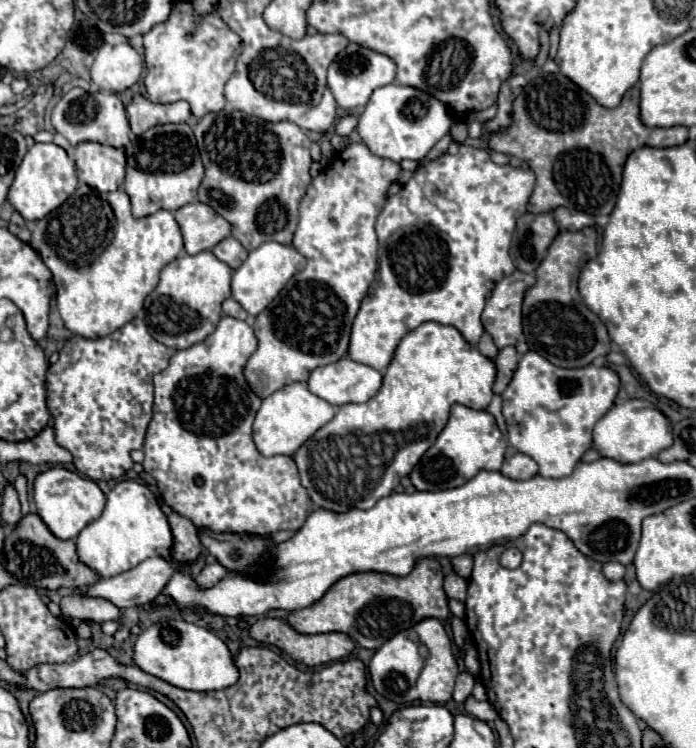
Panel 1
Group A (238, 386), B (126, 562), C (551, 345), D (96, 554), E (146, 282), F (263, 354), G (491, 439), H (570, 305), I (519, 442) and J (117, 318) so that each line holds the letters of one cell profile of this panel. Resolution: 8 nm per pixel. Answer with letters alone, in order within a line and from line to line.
A
B D
C H
E J
F
G
I

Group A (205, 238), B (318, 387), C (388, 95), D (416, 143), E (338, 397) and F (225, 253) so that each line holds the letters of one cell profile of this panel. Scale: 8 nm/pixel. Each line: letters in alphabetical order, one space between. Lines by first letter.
A
B E
C D
F

